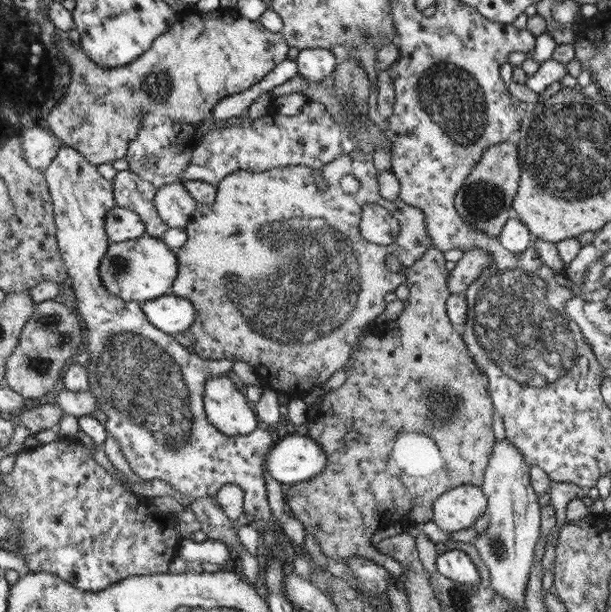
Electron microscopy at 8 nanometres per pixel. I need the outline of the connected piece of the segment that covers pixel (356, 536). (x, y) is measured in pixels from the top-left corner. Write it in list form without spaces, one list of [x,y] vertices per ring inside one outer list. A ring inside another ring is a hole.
[[[437,248],[427,249],[417,262],[414,262],[406,271],[407,283],[409,287],[409,299],[405,302],[405,308],[401,315],[389,324],[389,328],[379,334],[379,336],[365,336],[361,338],[360,346],[355,354],[355,362],[351,372],[341,387],[323,395],[315,404],[309,405],[307,435],[310,439],[318,442],[324,453],[328,456],[328,463],[322,474],[318,474],[311,480],[292,484],[285,498],[285,502],[290,506],[305,529],[304,532],[311,534],[319,544],[323,554],[337,562],[348,560],[350,556],[364,556],[370,558],[374,562],[378,562],[380,566],[387,569],[393,575],[404,579],[404,568],[400,562],[385,556],[378,551],[377,548],[371,547],[370,538],[372,534],[379,528],[385,527],[391,523],[401,522],[404,519],[414,520],[416,524],[426,523],[433,518],[434,502],[448,490],[461,485],[473,485],[481,487],[484,483],[484,474],[486,466],[489,462],[494,443],[496,442],[493,436],[493,416],[496,415],[491,397],[488,391],[487,375],[481,372],[481,369],[474,361],[472,354],[466,347],[464,338],[461,335],[460,329],[455,328],[454,324],[448,317],[446,309],[446,300],[451,297],[449,293],[449,271],[445,269],[445,257],[443,252]]]

